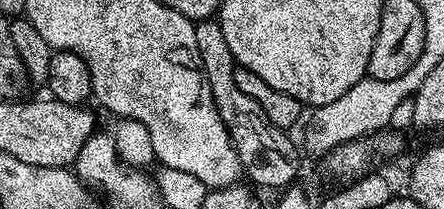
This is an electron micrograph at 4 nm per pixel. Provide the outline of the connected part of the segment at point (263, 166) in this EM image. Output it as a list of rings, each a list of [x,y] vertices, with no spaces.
[[[220,19],[198,20],[193,29],[195,46],[199,46],[199,58],[205,77],[211,86],[219,118],[223,118],[223,126],[227,126],[227,134],[239,154],[242,173],[246,177],[250,176],[248,179],[258,189],[261,187],[284,190],[290,187],[297,176],[297,148],[289,137],[292,135],[286,129],[276,128],[267,118],[267,114],[263,114],[263,106],[259,106],[255,98],[247,98],[247,94],[239,90],[238,84],[235,83],[235,70],[239,65],[233,59],[231,46],[227,46],[227,38],[223,38]]]

